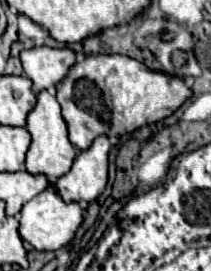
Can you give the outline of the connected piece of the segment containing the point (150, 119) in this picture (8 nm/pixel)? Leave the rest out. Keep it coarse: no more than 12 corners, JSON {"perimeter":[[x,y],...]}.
{"perimeter":[[87,55],[57,85],[81,151],[179,109],[191,89],[127,55]]}

